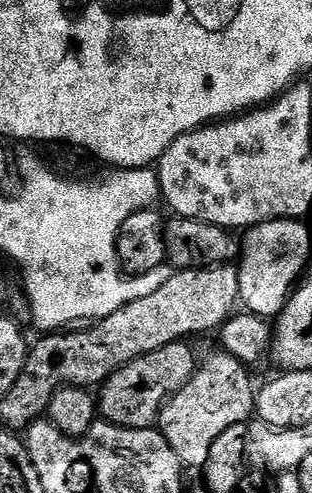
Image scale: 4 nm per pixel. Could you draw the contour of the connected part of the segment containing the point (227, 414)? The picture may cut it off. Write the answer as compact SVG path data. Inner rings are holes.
M222 351L211 353L204 361L202 358L195 374L159 412L157 428L188 470L202 470L212 460L215 444L234 425L242 426L252 420L257 389L251 386L251 377L247 373L250 373L248 366L236 357Z

